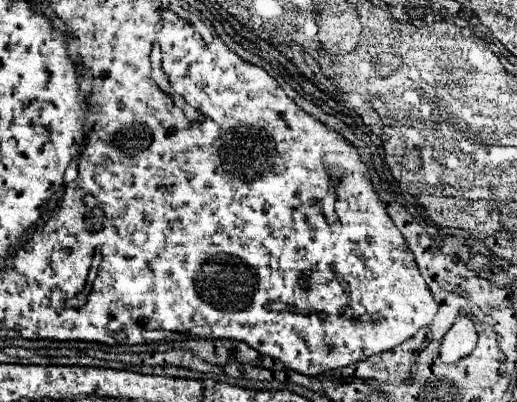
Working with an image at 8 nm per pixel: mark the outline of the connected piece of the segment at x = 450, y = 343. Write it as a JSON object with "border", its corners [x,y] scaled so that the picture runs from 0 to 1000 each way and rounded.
{"border":[[[890,789],[874,818],[863,828],[855,858],[851,858],[851,893],[859,903],[882,903],[894,888],[909,883],[921,863],[925,828],[909,789]]]}

